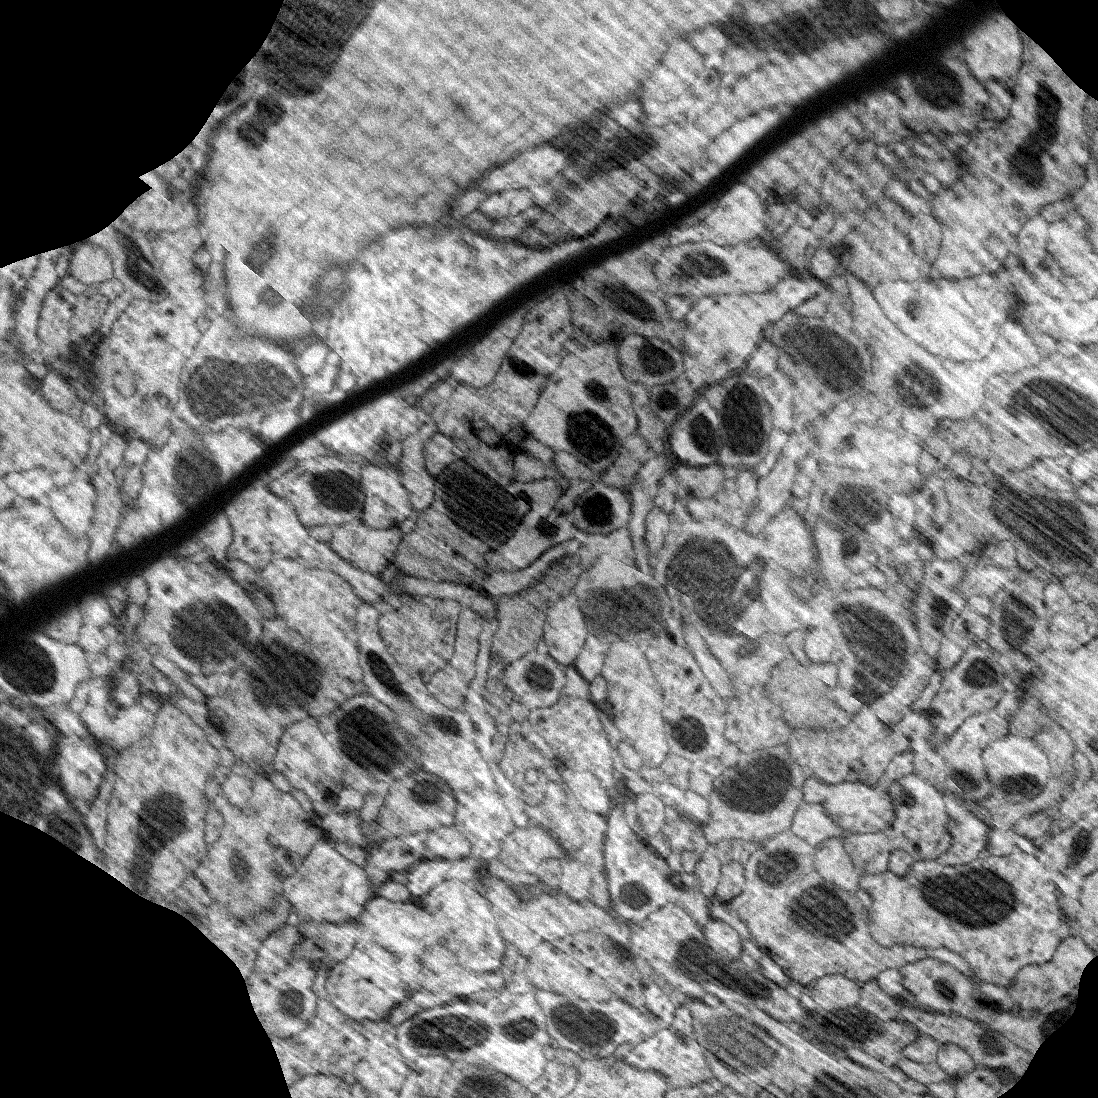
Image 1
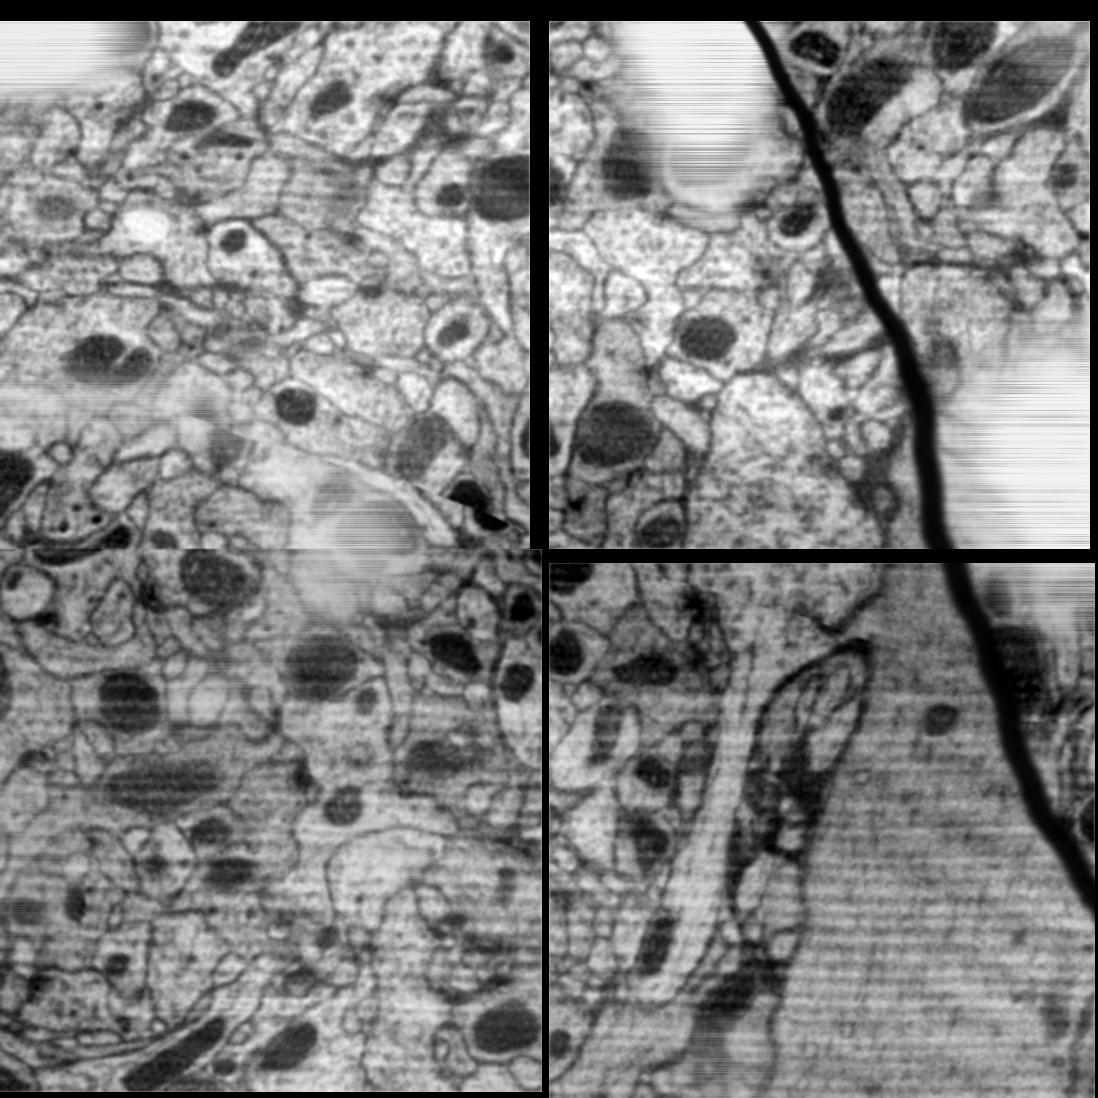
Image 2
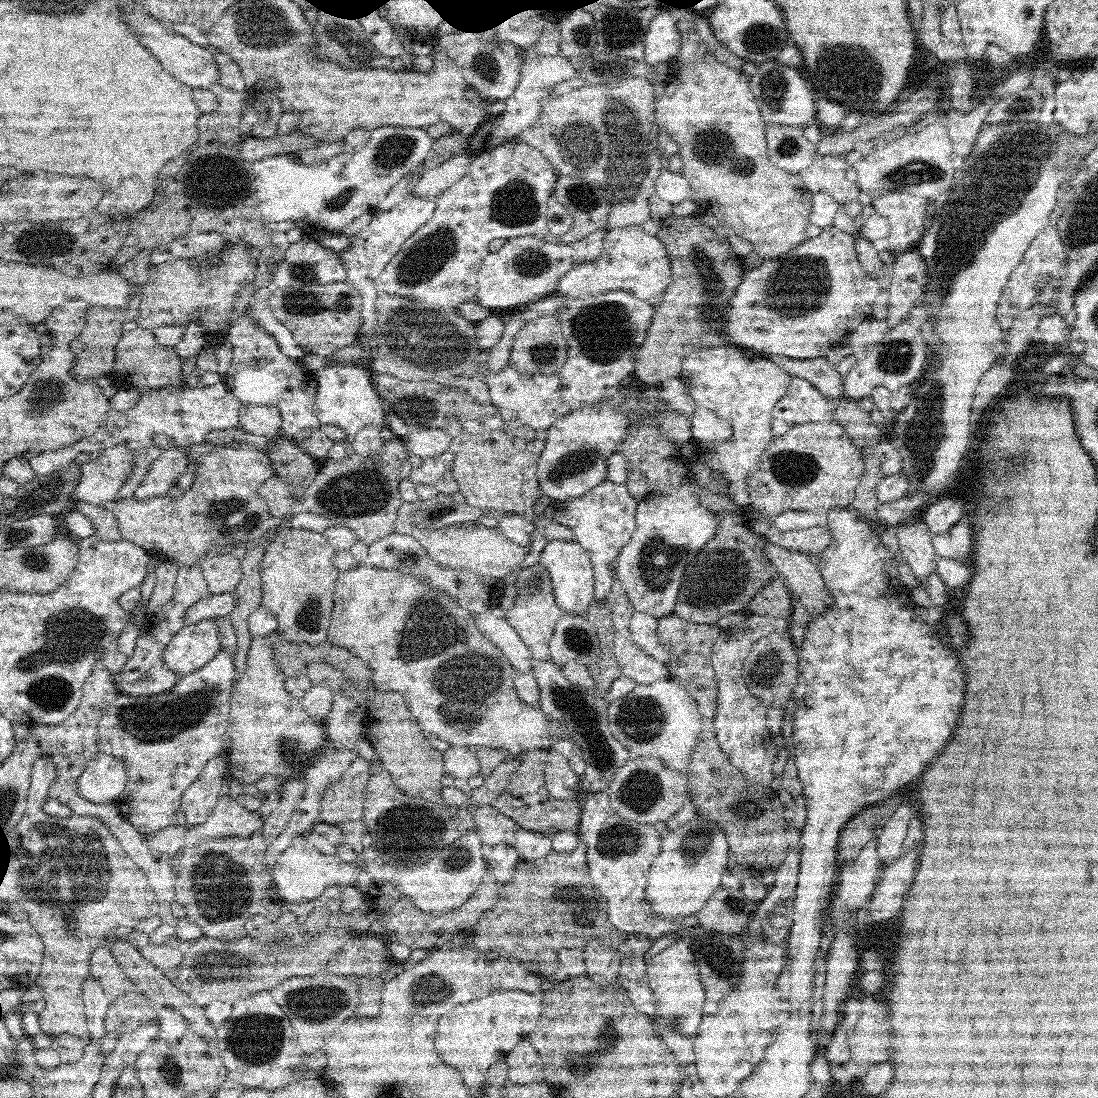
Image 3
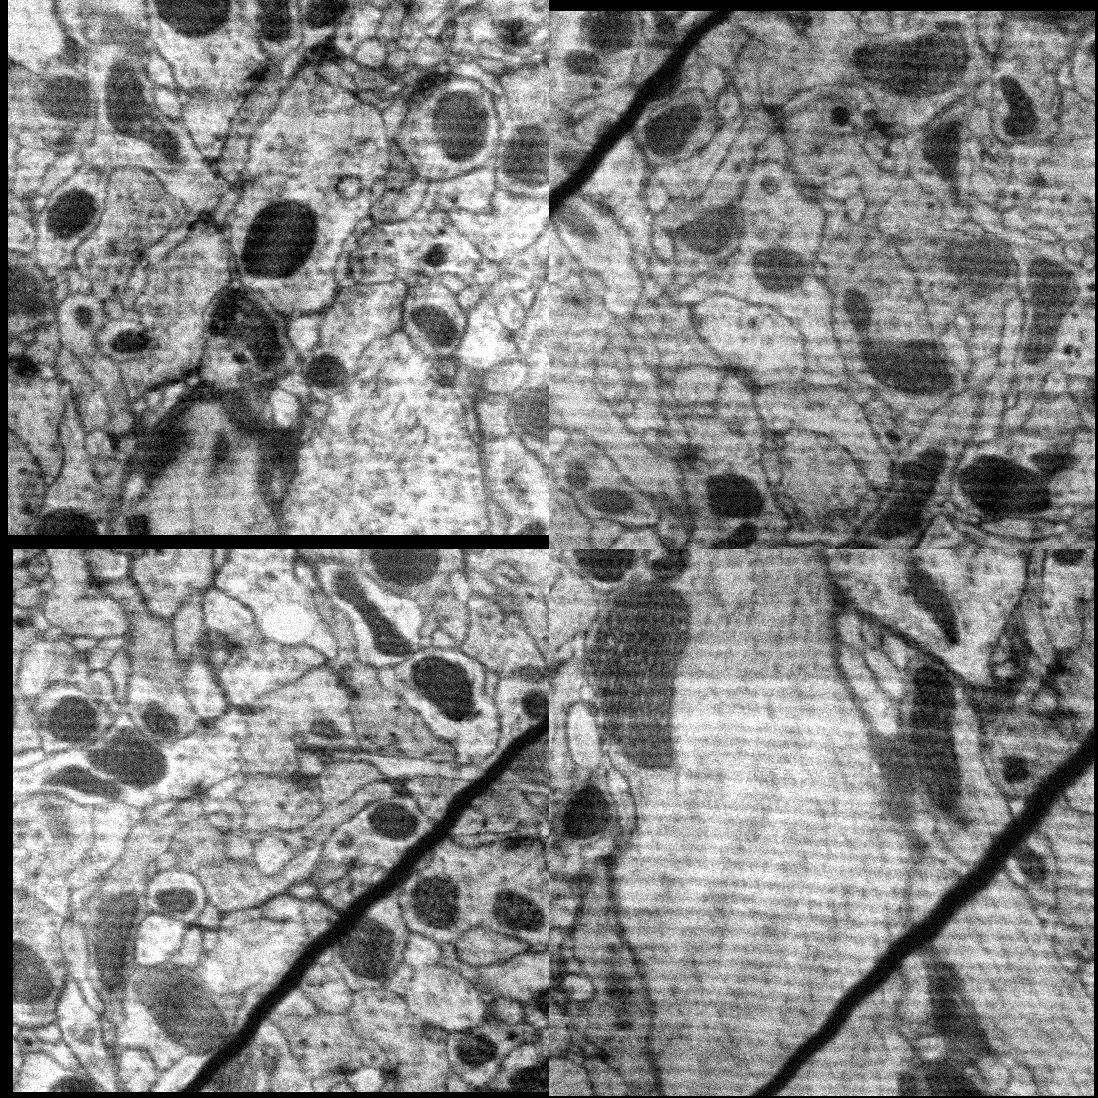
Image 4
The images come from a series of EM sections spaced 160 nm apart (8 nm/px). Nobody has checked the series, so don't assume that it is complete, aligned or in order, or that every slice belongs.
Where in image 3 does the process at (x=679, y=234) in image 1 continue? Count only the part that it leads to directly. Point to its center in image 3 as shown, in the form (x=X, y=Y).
(x=674, y=977)

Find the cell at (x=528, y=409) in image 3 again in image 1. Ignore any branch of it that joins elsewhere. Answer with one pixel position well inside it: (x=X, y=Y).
(x=444, y=740)

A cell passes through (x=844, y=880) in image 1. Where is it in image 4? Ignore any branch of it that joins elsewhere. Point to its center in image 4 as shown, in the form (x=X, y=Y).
(x=481, y=947)

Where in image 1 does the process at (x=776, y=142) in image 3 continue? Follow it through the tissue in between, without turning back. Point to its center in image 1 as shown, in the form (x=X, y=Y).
(x=131, y=723)

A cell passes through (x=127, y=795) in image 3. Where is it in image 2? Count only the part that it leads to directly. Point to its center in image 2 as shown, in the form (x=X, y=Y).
(x=86, y=553)

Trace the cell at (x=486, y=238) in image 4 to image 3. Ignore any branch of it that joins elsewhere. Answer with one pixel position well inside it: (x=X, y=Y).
(x=743, y=390)

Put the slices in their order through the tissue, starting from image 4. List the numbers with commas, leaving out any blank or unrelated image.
4, 1, 2, 3

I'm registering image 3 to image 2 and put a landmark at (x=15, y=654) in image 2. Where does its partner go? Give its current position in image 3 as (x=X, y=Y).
(x=106, y=837)

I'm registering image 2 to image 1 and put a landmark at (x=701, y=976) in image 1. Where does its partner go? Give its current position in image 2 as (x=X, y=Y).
(x=123, y=238)

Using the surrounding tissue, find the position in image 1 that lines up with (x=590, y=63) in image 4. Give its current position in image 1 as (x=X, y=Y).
(x=598, y=390)

